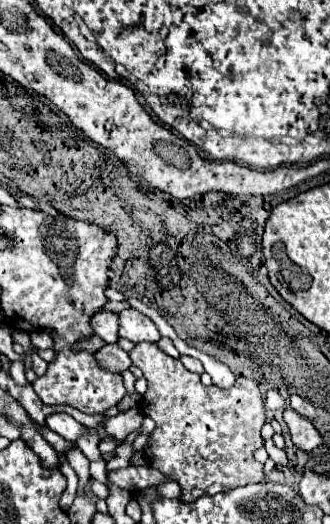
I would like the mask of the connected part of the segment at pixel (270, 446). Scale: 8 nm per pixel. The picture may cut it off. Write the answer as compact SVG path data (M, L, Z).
M266 441L266 443L264 443L264 447L266 447L266 451L268 451L270 459L274 459L274 463L276 463L276 465L288 465L288 457L286 457L286 453L284 453L282 449L278 449L272 441Z

